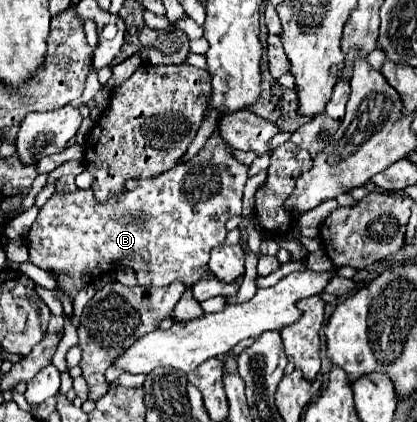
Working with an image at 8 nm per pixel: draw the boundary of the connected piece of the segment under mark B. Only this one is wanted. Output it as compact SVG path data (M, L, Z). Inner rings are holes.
M204 145L194 159L174 165L174 169L162 173L162 177L130 179L126 183L126 193L104 205L94 201L92 189L56 191L40 209L36 223L26 235L30 263L48 271L56 279L58 287L54 289L54 295L62 303L66 315L72 315L72 299L88 285L88 279L114 271L114 267L128 265L137 273L138 284L144 287L166 287L172 281L182 281L186 287L192 287L202 279L214 279L214 273L210 273L208 267L210 249L224 243L228 233L224 223L232 215L242 215L246 173L248 167L238 163L232 153L226 153L226 149L214 149L214 145Z

